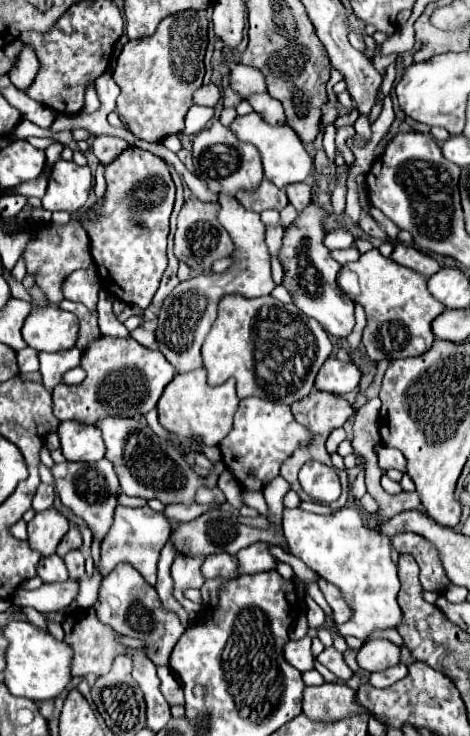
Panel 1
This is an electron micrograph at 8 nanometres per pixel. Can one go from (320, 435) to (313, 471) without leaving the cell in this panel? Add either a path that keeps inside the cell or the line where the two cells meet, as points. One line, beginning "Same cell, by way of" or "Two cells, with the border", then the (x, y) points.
Two cells, with the border (308, 494), (304, 492), (298, 480), (298, 474), (302, 466), (307, 461), (320, 461), (331, 468), (333, 467)

